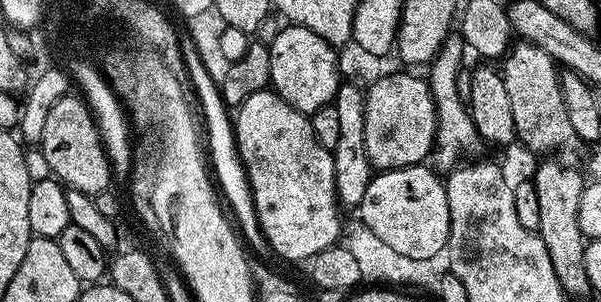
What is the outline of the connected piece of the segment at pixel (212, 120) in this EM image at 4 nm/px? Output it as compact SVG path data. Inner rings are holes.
M184 29L178 34L179 47L181 48L181 54L183 61L186 65L186 69L190 77L191 90L195 91L200 107L202 109L202 115L206 123L206 129L204 125L204 131L208 133L208 139L206 138L206 145L208 148L208 157L210 165L221 194L225 199L225 202L231 205L234 213L239 232L245 239L249 250L257 254L255 255L259 260L268 261L269 258L275 256L275 251L268 243L266 237L263 234L262 229L259 227L258 216L255 213L254 198L251 195L250 182L246 177L246 171L242 165L242 159L238 154L237 141L234 137L234 128L232 117L229 108L223 103L223 97L219 84L210 77L210 73L204 67L202 59L196 49L196 45L192 39L192 35Z

